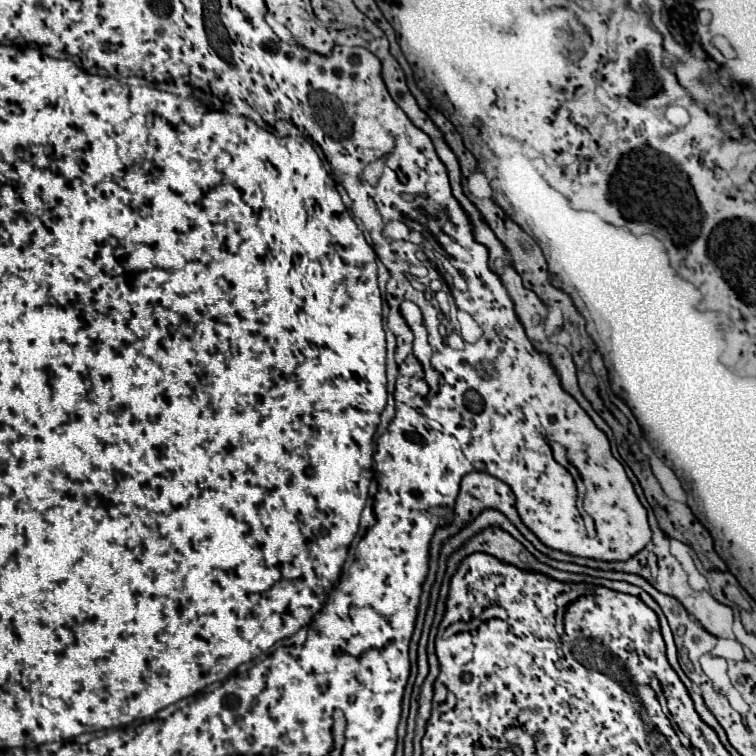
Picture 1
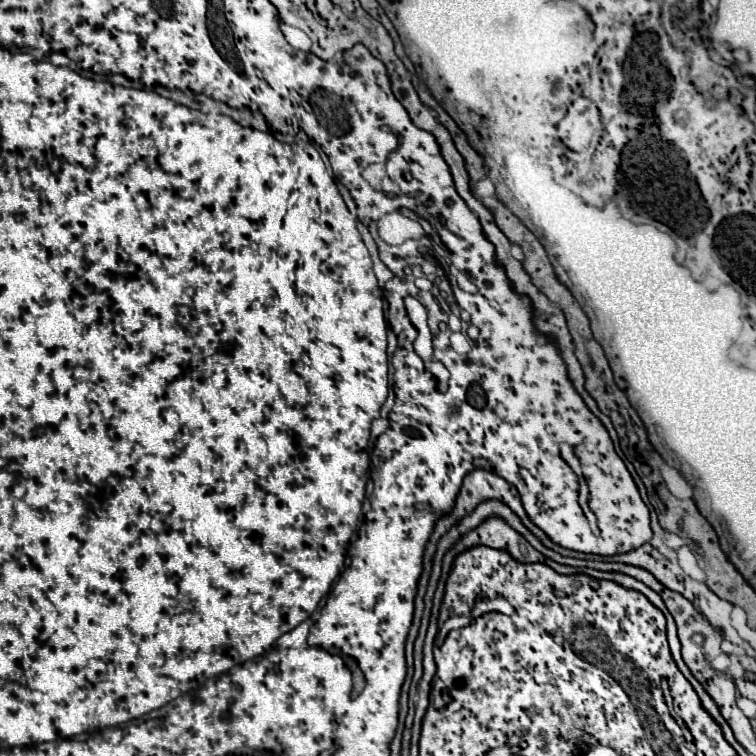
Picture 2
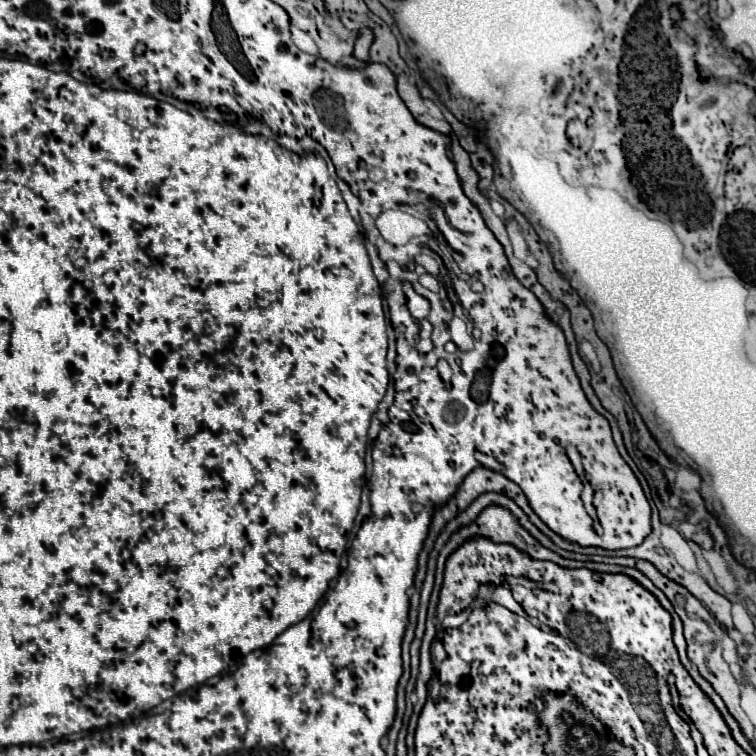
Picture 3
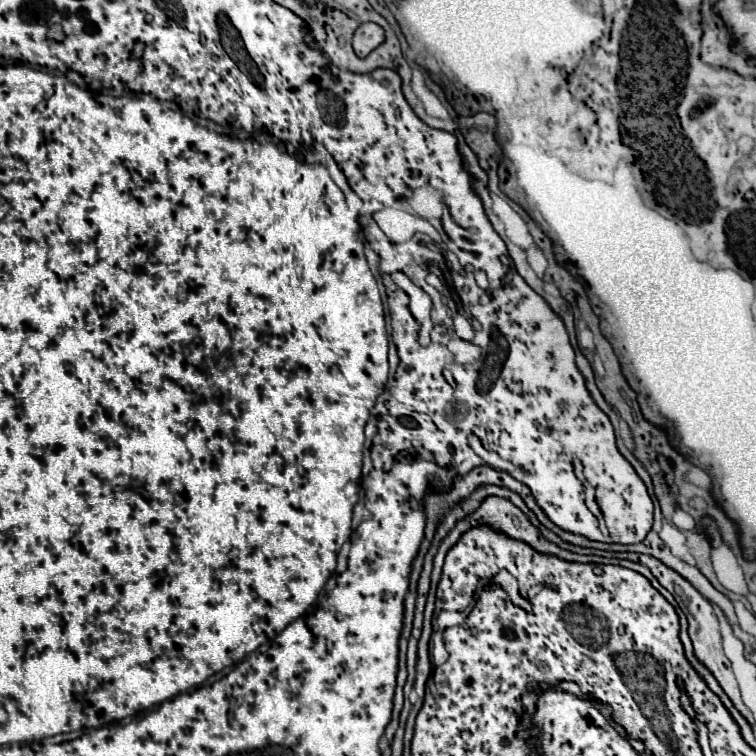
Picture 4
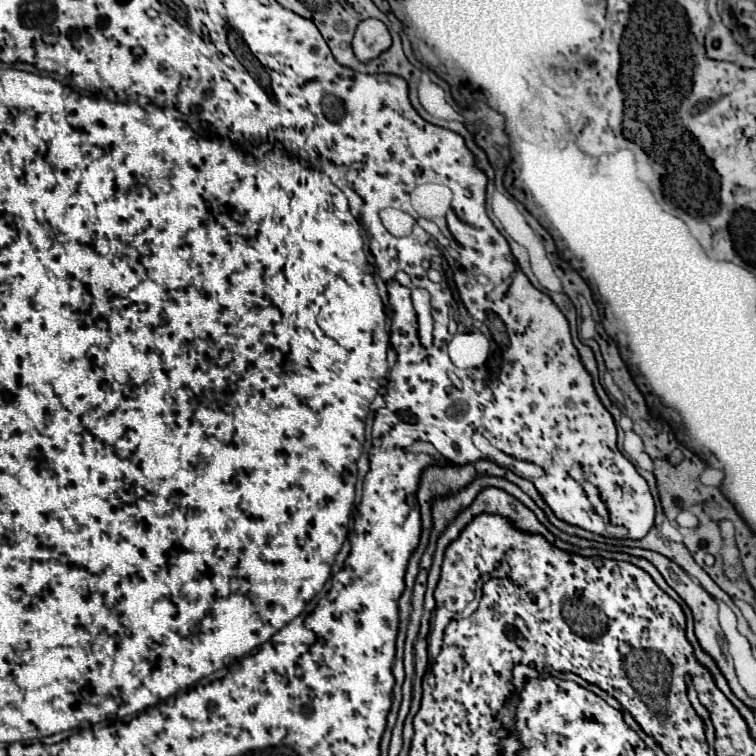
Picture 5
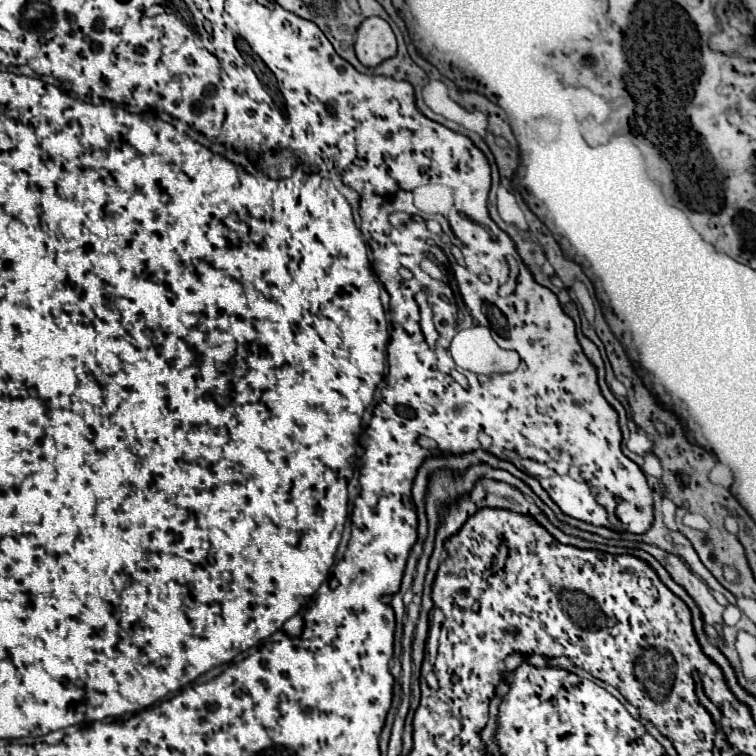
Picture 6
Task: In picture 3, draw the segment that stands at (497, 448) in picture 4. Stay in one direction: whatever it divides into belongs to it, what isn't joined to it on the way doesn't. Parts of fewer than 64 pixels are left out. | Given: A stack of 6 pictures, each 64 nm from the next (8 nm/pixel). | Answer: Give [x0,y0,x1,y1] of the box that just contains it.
[448,292,652,550]

